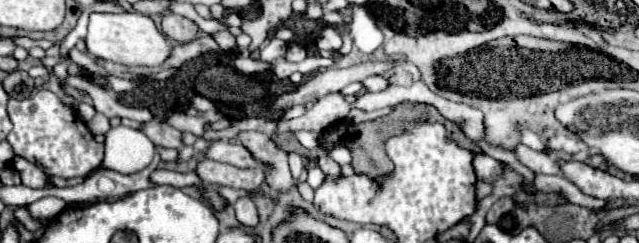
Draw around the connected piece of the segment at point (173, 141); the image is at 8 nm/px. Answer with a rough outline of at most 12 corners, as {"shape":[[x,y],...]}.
{"shape":[[154,117],[142,131],[156,147],[180,147],[182,133]]}

